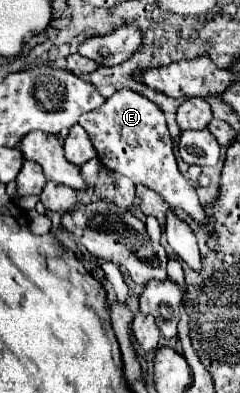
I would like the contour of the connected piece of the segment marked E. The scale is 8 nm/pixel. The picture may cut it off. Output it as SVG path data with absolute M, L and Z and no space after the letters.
M120 89L110 99L106 99L100 109L84 113L78 123L88 131L94 149L98 151L98 159L106 169L132 179L136 185L142 183L148 189L160 193L170 207L184 209L194 221L206 221L194 187L180 175L176 167L172 137L166 129L164 113L160 113L160 109L152 101L134 93L132 89Z

